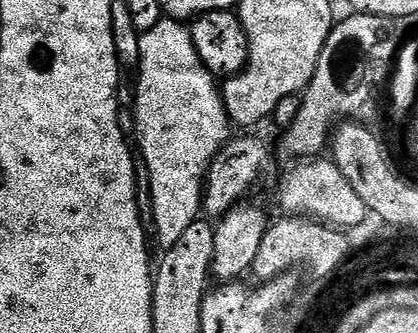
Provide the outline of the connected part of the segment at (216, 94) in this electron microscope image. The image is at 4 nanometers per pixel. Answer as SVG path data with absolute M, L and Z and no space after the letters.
M166 17L155 29L141 32L139 41L141 64L135 69L137 75L137 104L133 115L137 118L137 143L139 157L147 161L151 177L153 201L152 228L157 229L157 243L161 249L178 244L183 233L203 215L205 181L209 167L231 139L231 124L225 108L222 88L218 80L203 65L195 49L192 30L182 20Z

